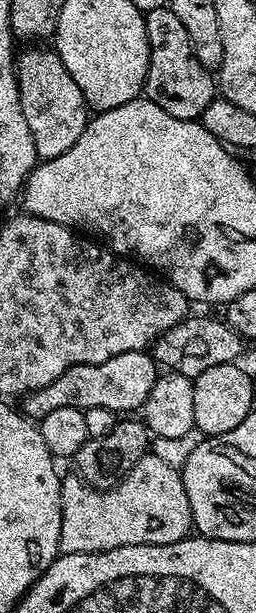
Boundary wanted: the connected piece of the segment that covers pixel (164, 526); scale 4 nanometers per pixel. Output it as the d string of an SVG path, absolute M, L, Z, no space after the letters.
M148 453L116 487L98 491L88 487L78 474L64 474L61 479L61 537L58 550L64 555L99 555L103 551L121 549L125 545L169 545L192 534L193 524L189 497L178 466L167 459Z

